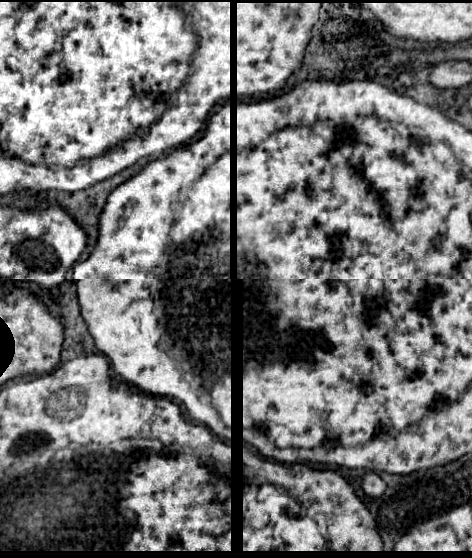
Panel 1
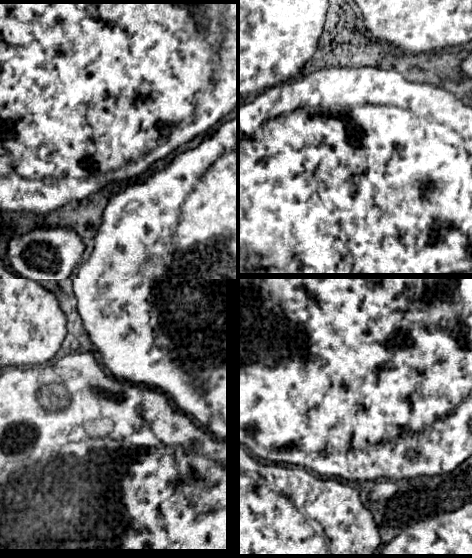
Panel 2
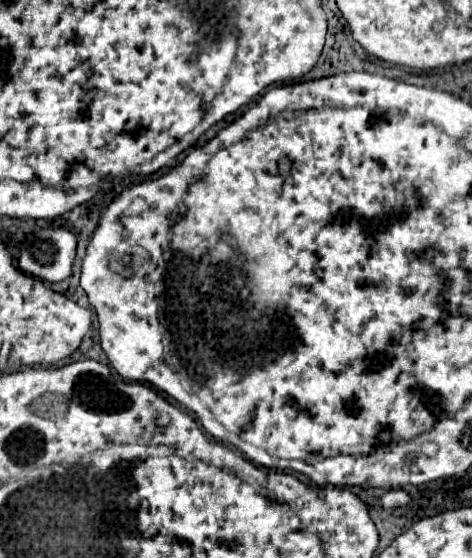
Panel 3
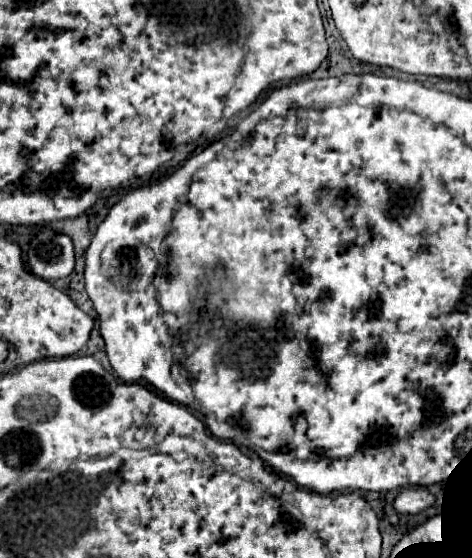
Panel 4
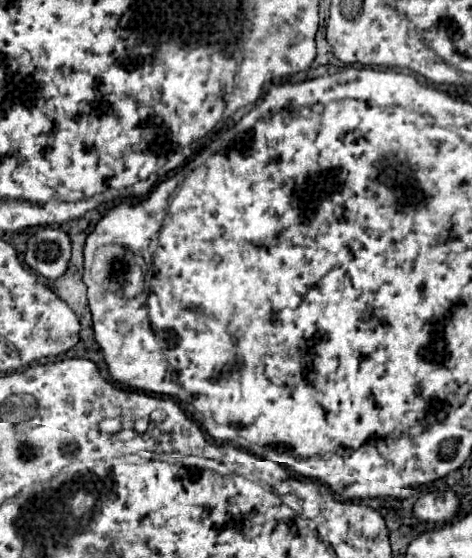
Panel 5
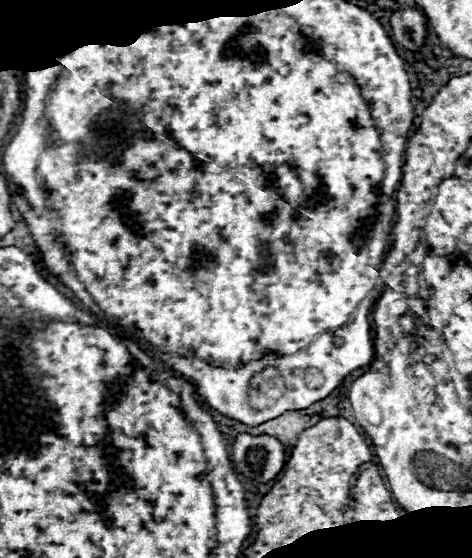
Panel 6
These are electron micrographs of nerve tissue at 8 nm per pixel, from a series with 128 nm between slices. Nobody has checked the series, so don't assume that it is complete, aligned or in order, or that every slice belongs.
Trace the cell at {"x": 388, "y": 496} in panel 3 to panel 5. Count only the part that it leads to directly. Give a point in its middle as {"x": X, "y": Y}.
{"x": 439, "y": 506}

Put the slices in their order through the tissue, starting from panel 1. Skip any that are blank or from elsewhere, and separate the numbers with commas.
1, 2, 3, 4, 5, 6

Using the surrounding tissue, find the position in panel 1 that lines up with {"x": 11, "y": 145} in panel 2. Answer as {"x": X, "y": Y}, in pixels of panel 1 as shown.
{"x": 4, "y": 143}

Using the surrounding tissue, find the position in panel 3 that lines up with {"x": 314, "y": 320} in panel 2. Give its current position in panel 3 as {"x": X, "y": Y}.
{"x": 310, "y": 324}

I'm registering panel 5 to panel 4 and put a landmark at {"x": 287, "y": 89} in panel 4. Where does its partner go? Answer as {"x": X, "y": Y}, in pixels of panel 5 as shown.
{"x": 278, "y": 88}

